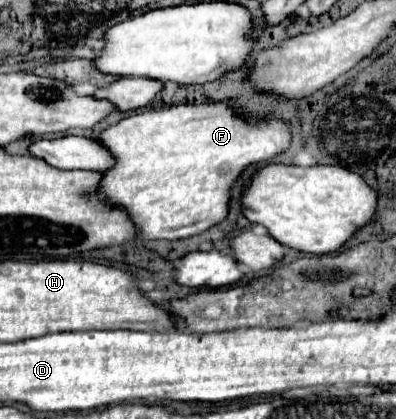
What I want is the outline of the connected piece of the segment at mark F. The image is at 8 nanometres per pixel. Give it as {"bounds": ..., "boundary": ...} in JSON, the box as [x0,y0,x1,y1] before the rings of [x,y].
{"bounds":[97,103,289,239],"boundary":[[[229,103],[211,105],[177,105],[161,111],[145,111],[121,119],[101,131],[97,141],[111,153],[115,165],[101,171],[97,197],[111,203],[131,217],[137,225],[137,237],[153,239],[185,239],[197,235],[227,217],[227,199],[231,183],[253,163],[263,163],[289,147],[289,127],[279,119],[245,121],[231,111]]]}

